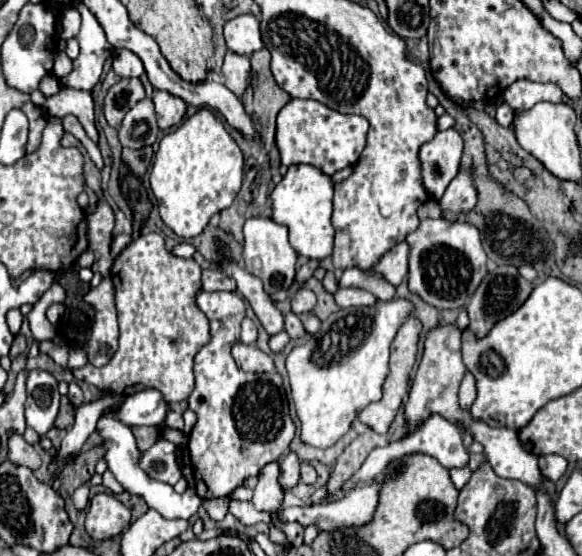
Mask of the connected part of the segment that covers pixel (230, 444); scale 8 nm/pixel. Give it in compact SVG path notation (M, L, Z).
M203 290L197 296L197 304L209 318L211 340L195 356L195 390L189 396L189 408L197 414L197 424L189 436L189 456L195 480L205 484L205 488L197 488L199 496L205 500L205 498L229 496L235 488L243 486L247 478L257 476L263 466L279 460L287 452L295 436L295 424L289 414L289 402L285 396L283 380L277 372L267 372L267 386L265 386L265 380L261 380L259 376L249 376L247 372L235 366L231 346L239 338L239 326L245 318L245 302L239 298L239 294Z

